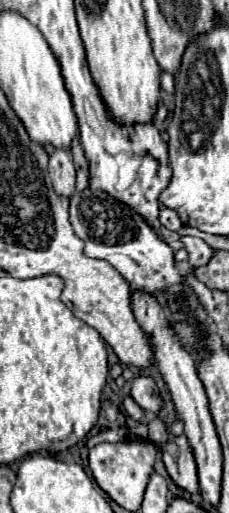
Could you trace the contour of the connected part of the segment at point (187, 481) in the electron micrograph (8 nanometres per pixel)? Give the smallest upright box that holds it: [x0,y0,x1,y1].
[162,435,198,495]

